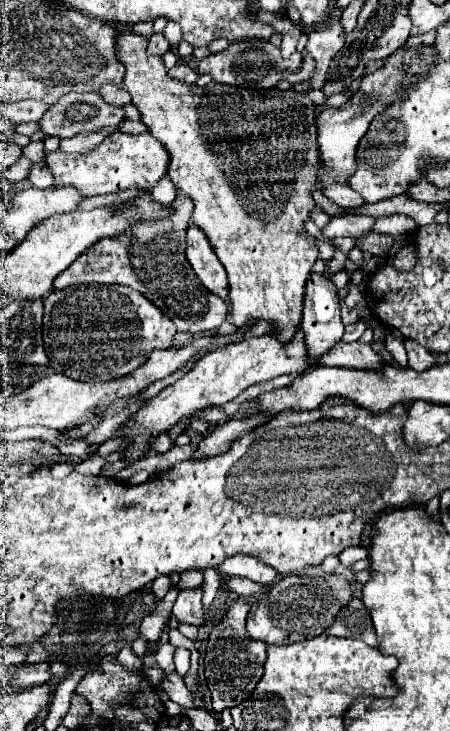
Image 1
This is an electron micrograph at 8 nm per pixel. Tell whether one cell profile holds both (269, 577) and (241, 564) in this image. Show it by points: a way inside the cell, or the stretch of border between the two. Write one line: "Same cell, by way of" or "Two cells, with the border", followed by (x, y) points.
Same cell, by way of (266, 572)

